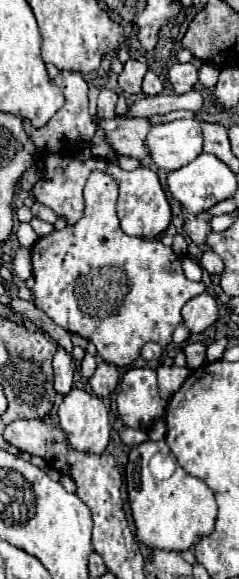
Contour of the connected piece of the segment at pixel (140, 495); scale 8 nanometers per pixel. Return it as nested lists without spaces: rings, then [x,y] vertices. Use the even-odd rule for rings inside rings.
[[[147,440],[139,446],[133,446],[125,470],[129,504],[137,528],[137,540],[149,548],[181,552],[191,548],[199,536],[211,532],[217,518],[217,504],[211,488],[203,480],[187,474],[181,466],[177,466],[175,474],[169,480],[155,480],[149,472],[149,458],[157,452],[169,454],[165,440]]]

